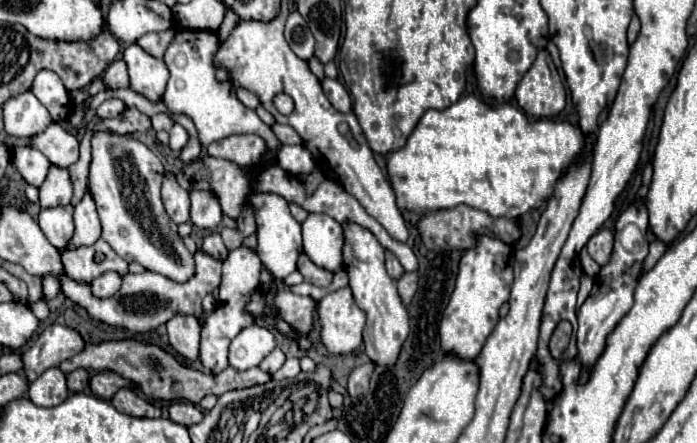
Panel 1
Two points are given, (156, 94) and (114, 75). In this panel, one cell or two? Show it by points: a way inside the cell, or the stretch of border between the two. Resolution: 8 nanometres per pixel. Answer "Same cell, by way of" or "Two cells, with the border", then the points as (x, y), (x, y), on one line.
Two cells, with the border (122, 58), (127, 65), (129, 87)

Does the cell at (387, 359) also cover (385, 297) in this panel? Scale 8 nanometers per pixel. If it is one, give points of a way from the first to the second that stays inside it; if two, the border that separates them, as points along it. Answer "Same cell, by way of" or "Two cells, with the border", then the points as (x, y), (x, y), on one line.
Same cell, by way of (389, 332), (395, 323)

